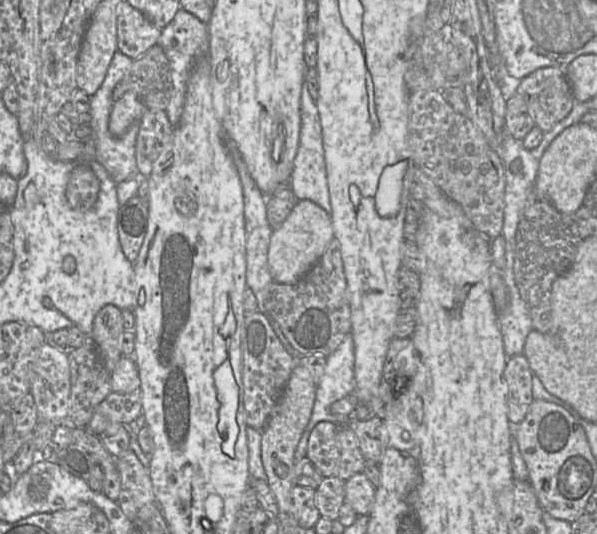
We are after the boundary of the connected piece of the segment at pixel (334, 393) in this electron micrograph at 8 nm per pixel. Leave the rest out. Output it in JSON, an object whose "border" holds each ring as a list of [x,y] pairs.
{"border":[[[348,333],[344,338],[343,342],[339,345],[339,347],[330,355],[326,357],[327,362],[325,366],[324,374],[316,387],[316,398],[313,406],[312,414],[310,420],[302,434],[302,437],[297,445],[295,451],[295,462],[300,461],[302,458],[306,456],[307,446],[310,434],[314,427],[321,421],[328,421],[335,423],[338,426],[346,426],[350,417],[355,417],[358,420],[368,420],[372,416],[376,416],[373,414],[368,405],[360,404],[355,409],[352,416],[347,415],[334,415],[331,413],[331,406],[336,401],[343,399],[354,392],[355,389],[355,381],[354,381],[354,342],[351,333]]]}

